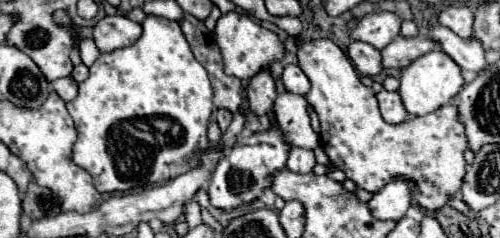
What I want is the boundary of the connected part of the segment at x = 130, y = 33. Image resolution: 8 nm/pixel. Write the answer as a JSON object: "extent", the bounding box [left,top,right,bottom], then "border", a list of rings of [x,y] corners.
{"extent":[93,16,141,52],"border":[[[105,16],[93,28],[93,40],[101,52],[113,52],[135,44],[141,36],[141,24],[129,20],[127,16]]]}

